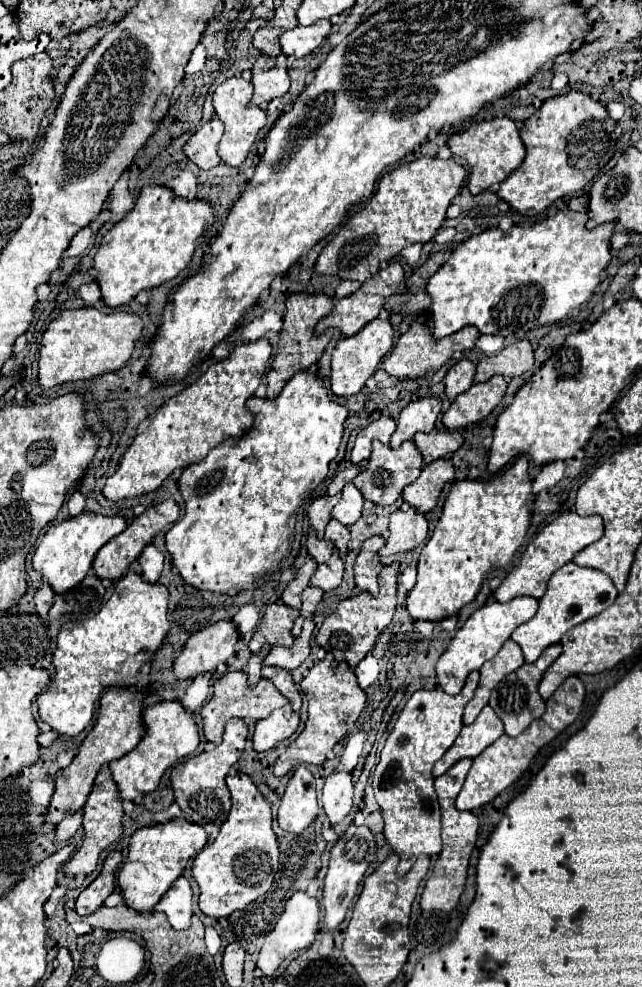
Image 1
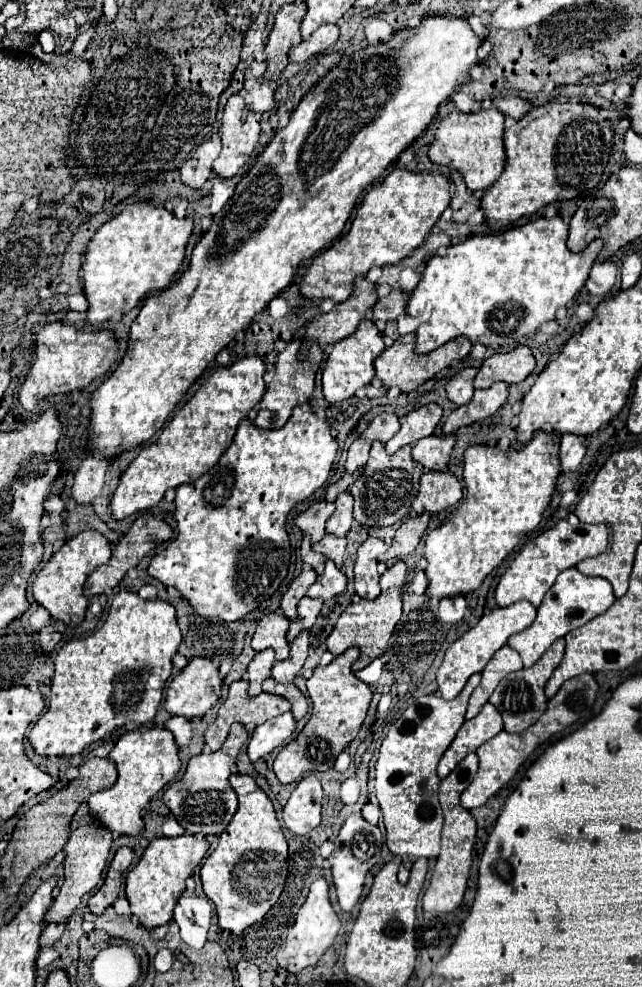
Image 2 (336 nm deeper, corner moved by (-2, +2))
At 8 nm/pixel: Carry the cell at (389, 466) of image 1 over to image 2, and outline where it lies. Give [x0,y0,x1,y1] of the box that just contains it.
[348,441,424,527]

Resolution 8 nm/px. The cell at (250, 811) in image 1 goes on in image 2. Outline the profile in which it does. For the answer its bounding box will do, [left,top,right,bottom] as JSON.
[200,775,288,935]

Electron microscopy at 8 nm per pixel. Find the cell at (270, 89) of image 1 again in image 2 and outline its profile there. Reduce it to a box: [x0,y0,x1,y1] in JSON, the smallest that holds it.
[244,61,274,113]

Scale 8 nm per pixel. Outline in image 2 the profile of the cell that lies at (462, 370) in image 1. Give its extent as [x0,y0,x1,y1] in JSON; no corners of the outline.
[446,367,478,405]

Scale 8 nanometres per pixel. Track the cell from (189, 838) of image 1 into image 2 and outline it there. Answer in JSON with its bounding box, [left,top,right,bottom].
[126,835,210,929]

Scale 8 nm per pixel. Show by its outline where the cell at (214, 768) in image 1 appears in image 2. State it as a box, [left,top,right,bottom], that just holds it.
[164,723,248,835]

